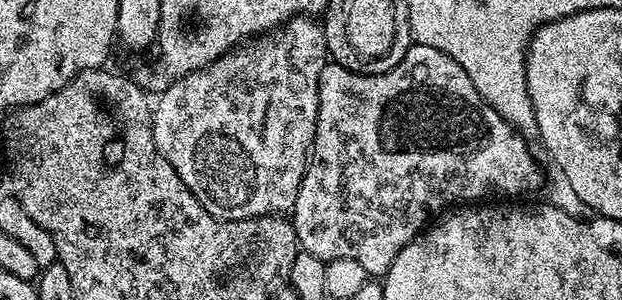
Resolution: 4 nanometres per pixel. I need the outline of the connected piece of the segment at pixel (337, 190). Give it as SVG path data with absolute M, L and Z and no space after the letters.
M413 43L407 49L407 53L403 57L403 61L399 61L399 65L395 65L389 71L384 71L382 75L360 75L358 71L348 71L346 67L339 65L338 63L334 63L332 61L326 62L323 73L319 73L319 109L317 110L317 132L313 138L313 150L309 152L309 162L305 165L305 176L299 185L299 193L295 197L295 205L291 212L291 222L295 229L295 233L297 234L298 248L326 261L331 259L342 259L343 257L351 257L351 261L359 261L359 265L363 265L363 269L367 269L369 276L383 277L391 269L391 265L395 261L395 257L399 257L401 250L404 249L404 247L406 247L408 243L416 237L416 235L420 235L422 231L426 230L427 224L430 220L432 220L442 209L448 208L450 205L456 204L458 201L481 201L484 200L481 199L484 195L521 195L524 191L535 190L541 181L541 167L535 160L533 160L533 155L529 152L529 147L525 144L525 139L526 136L522 134L522 132L516 130L512 123L508 123L508 121L505 120L502 115L495 110L495 108L486 103L484 97L479 93L479 89L475 89L475 85L471 85L471 77L467 77L467 73L463 73L463 65L459 65L459 61L455 61L451 57L447 57L447 53L443 53L439 49L431 49L431 45Z

